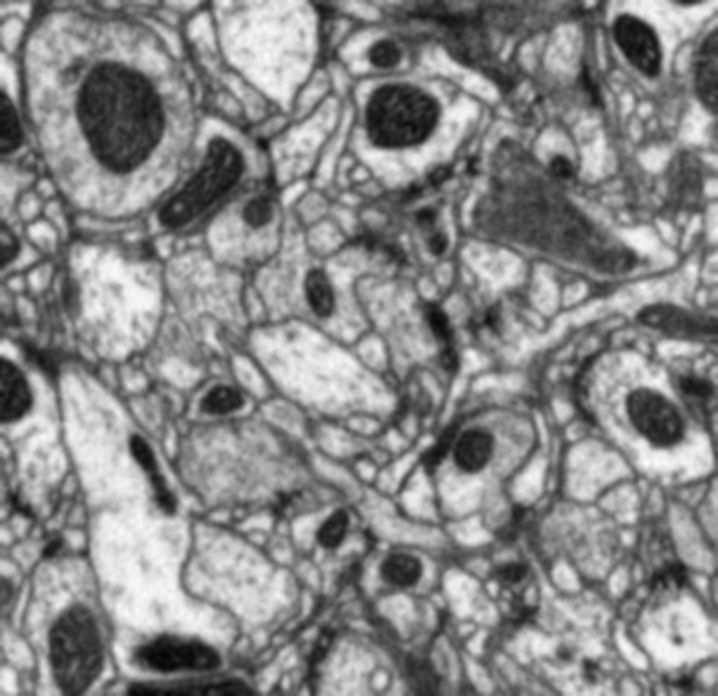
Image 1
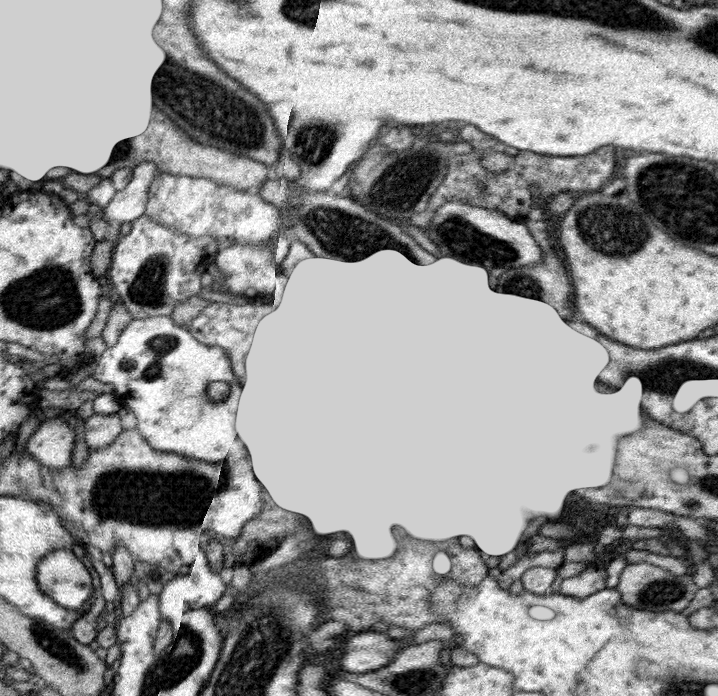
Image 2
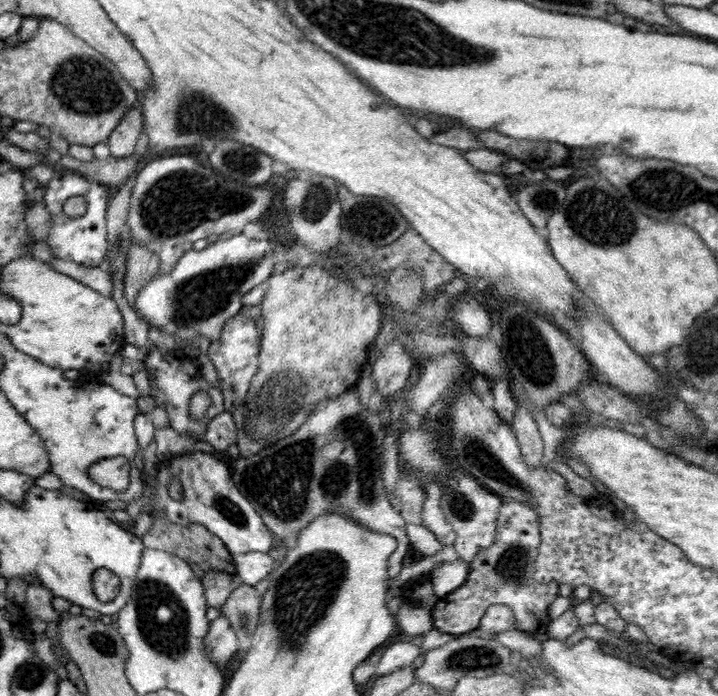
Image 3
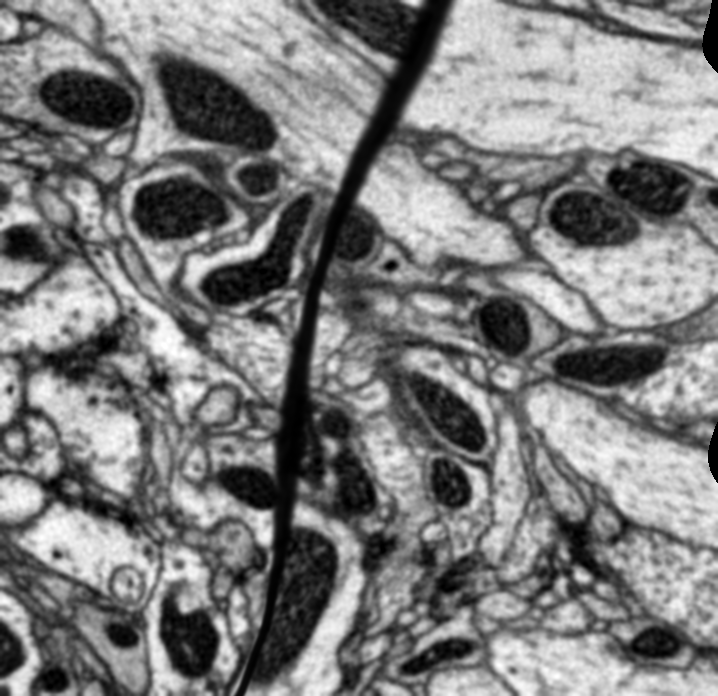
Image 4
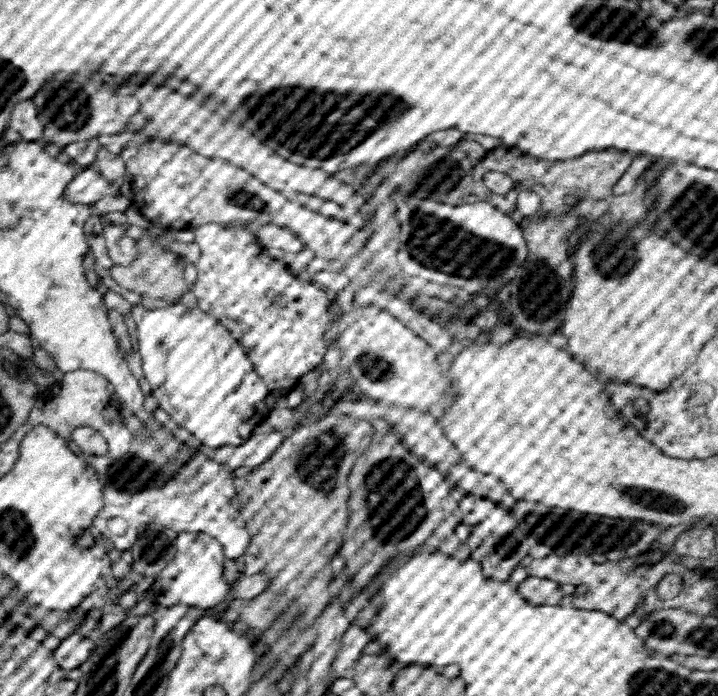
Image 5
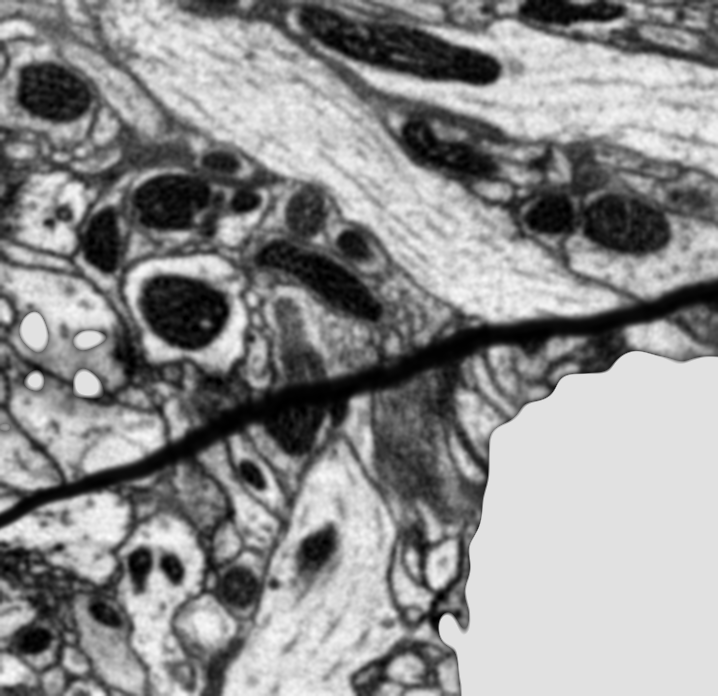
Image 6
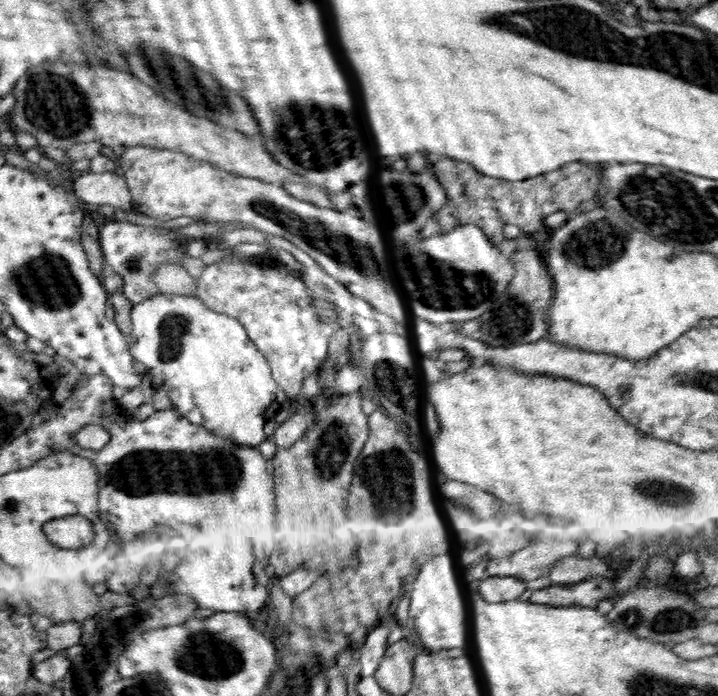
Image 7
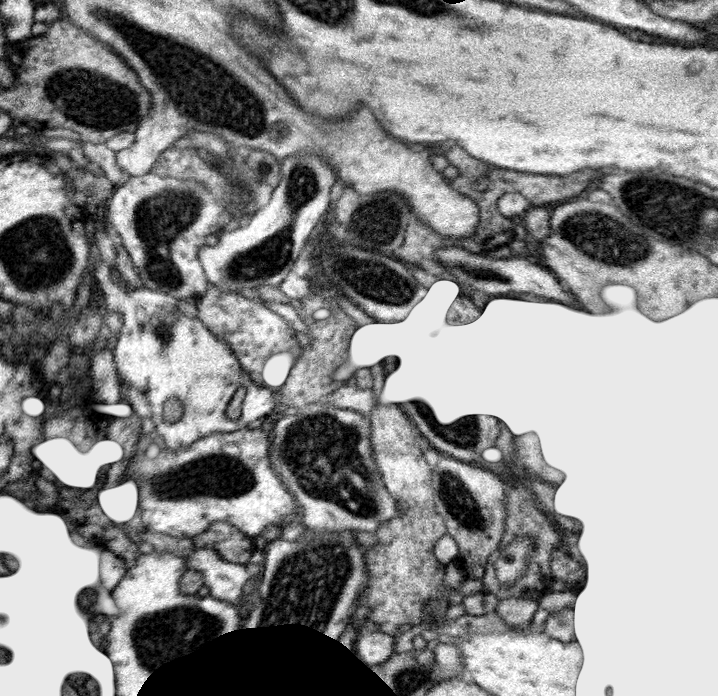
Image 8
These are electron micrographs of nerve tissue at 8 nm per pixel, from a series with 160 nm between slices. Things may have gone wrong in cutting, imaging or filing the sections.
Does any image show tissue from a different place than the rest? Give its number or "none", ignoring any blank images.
1

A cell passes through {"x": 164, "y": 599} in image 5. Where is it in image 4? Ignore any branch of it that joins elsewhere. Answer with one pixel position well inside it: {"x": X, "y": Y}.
{"x": 237, "y": 611}

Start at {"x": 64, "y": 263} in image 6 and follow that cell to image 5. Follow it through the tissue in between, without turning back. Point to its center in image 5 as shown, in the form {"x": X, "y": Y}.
{"x": 200, "y": 375}

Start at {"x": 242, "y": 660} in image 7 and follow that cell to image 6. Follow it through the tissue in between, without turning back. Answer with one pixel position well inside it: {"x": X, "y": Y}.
{"x": 163, "y": 563}

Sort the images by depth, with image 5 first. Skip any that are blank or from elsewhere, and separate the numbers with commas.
5, 7, 2, 8, 4, 3, 6

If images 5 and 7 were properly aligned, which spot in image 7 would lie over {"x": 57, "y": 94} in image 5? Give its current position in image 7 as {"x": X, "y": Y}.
{"x": 46, "y": 95}

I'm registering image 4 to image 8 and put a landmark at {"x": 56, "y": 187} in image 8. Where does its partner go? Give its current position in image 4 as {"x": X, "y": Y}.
{"x": 51, "y": 192}

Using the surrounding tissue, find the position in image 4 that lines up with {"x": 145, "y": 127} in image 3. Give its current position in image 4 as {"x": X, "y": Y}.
{"x": 148, "y": 127}

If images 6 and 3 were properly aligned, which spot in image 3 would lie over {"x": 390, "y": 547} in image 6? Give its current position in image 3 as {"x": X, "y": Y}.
{"x": 391, "y": 559}

